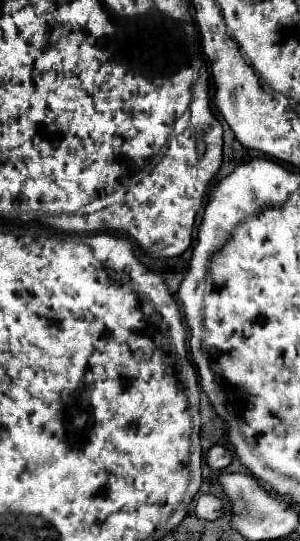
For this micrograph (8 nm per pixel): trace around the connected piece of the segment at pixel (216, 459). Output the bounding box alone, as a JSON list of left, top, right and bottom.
[207,446,231,470]

